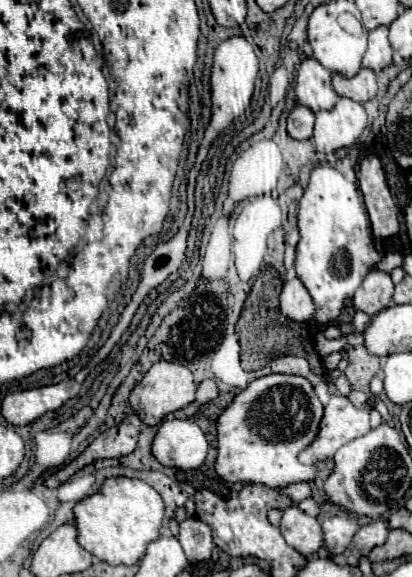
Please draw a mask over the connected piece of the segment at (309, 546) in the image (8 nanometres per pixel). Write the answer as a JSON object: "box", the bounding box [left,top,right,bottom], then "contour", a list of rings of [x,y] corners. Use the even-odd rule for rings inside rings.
{"box":[280,507,322,555],"contour":[[[298,507],[284,509],[280,531],[286,543],[294,547],[302,555],[312,555],[322,547],[322,529],[318,521],[306,513],[302,513]]]}

